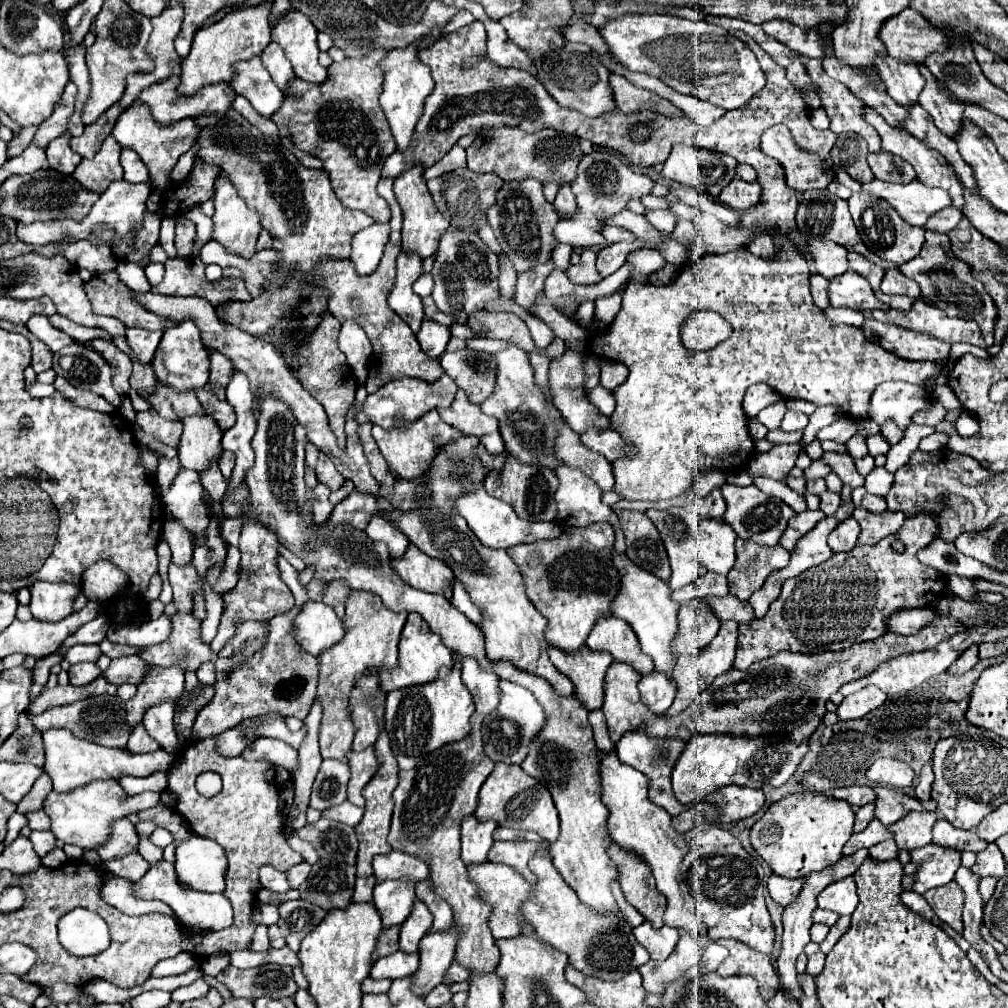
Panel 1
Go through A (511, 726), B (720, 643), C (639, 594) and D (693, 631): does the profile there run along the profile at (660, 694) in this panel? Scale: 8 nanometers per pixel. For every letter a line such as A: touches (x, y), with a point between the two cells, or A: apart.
A: apart
B: touches (675, 694)
C: touches (663, 673)
D: apart

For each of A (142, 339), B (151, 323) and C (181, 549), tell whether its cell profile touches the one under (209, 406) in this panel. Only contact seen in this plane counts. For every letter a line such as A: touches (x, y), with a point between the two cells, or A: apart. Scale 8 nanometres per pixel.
A: apart
B: apart
C: apart

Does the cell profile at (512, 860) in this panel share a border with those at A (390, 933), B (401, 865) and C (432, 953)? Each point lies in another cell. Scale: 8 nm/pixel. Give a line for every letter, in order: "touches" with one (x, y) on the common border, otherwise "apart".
A: apart
B: apart
C: apart

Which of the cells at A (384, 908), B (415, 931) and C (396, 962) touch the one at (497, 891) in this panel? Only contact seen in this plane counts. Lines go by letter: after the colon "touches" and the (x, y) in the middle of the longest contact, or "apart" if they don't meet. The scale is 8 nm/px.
A: apart
B: apart
C: apart

